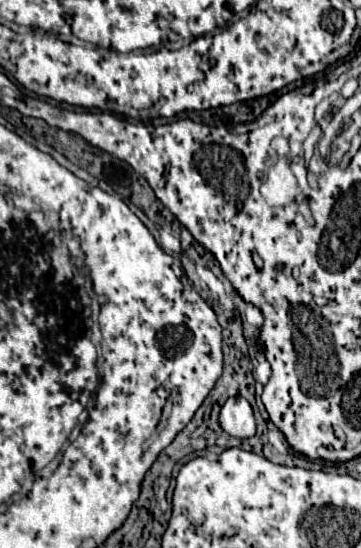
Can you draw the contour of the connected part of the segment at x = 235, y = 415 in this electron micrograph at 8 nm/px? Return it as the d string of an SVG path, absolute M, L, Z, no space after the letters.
M229 397L225 401L225 405L221 407L219 423L221 423L223 431L227 431L229 435L233 435L237 439L255 435L253 409L251 409L249 401L243 397Z

